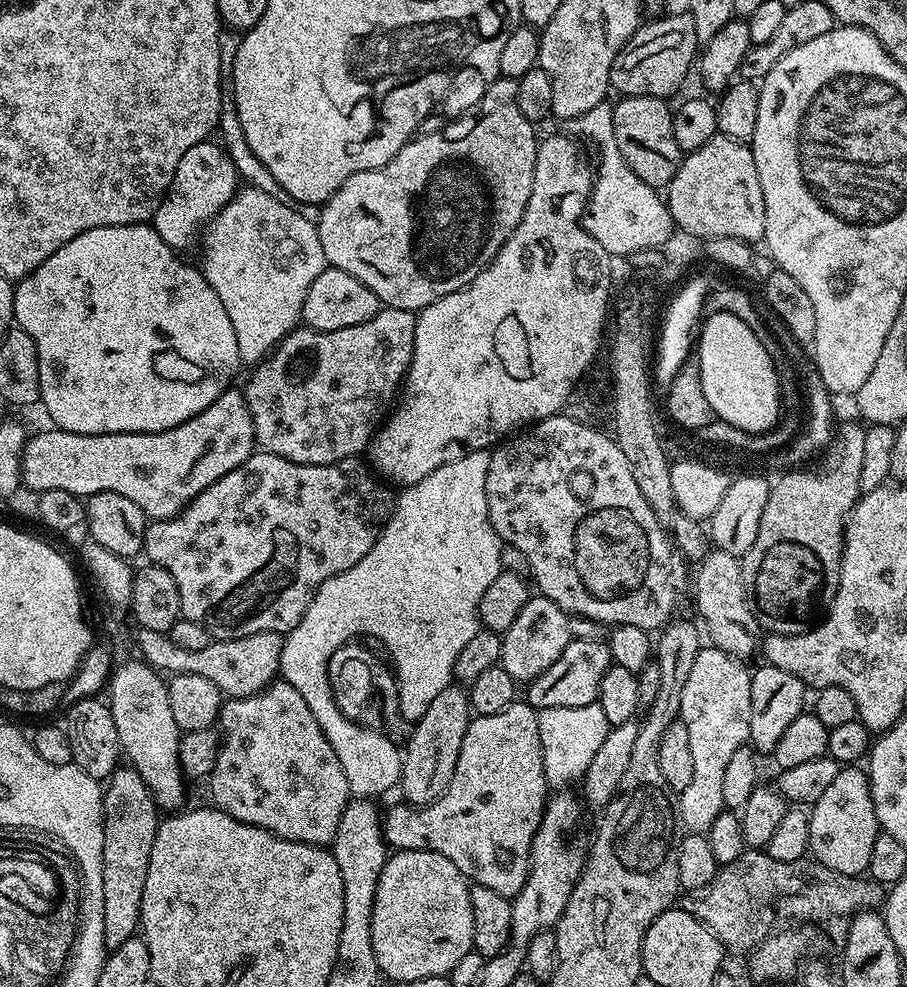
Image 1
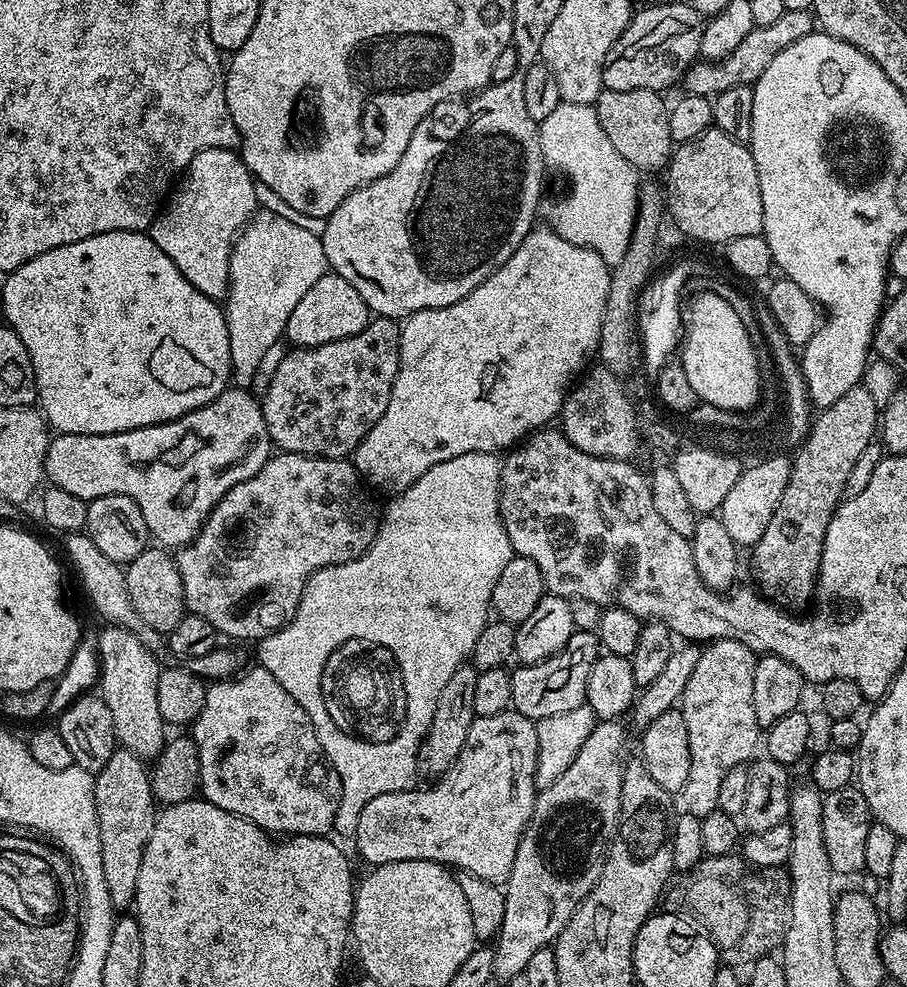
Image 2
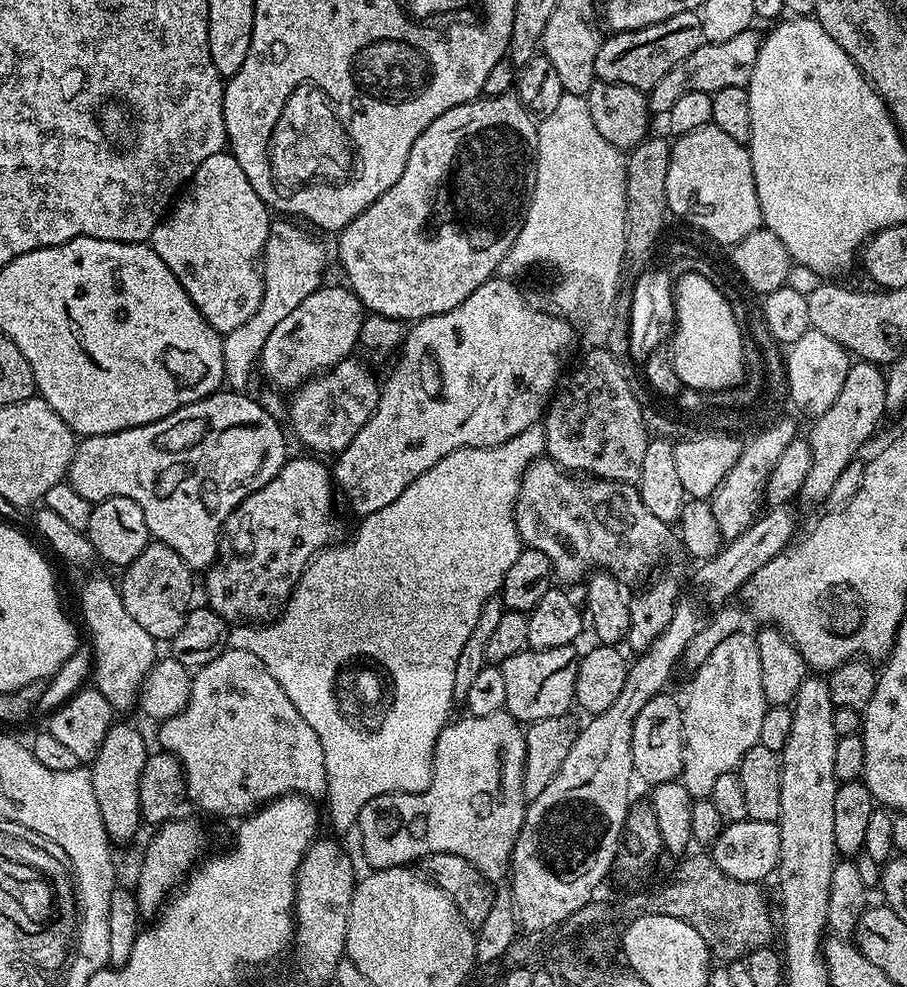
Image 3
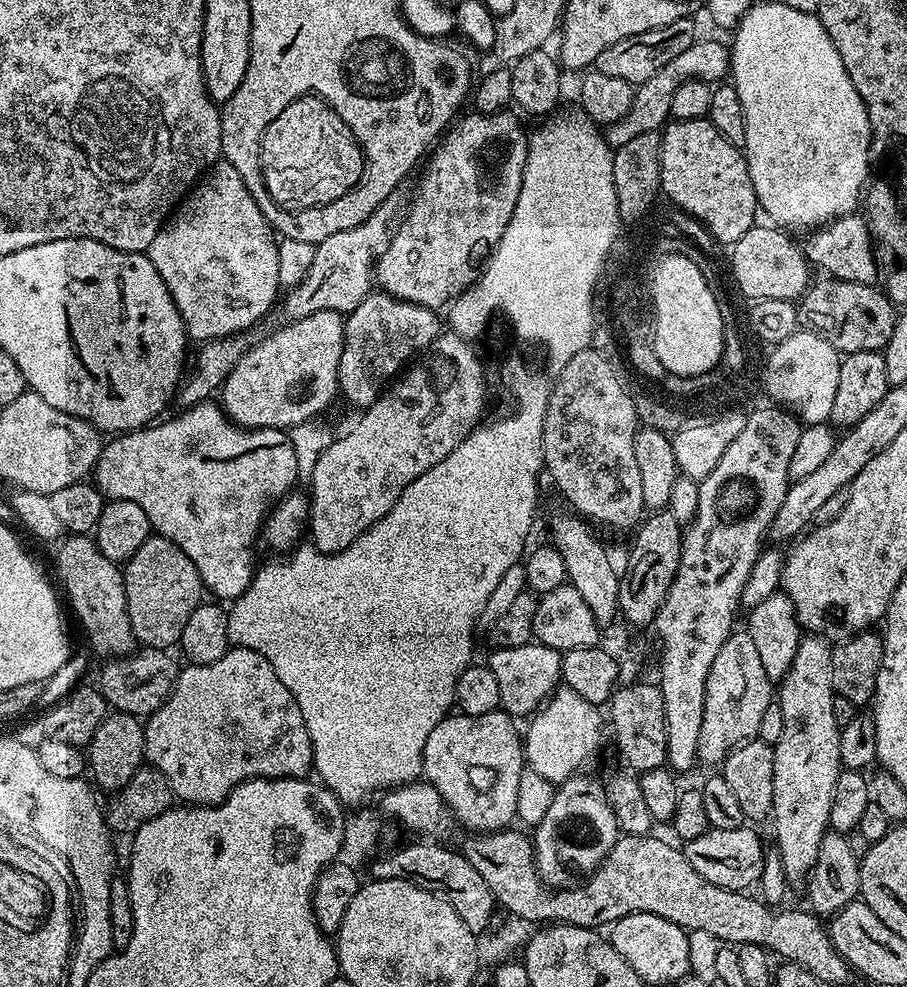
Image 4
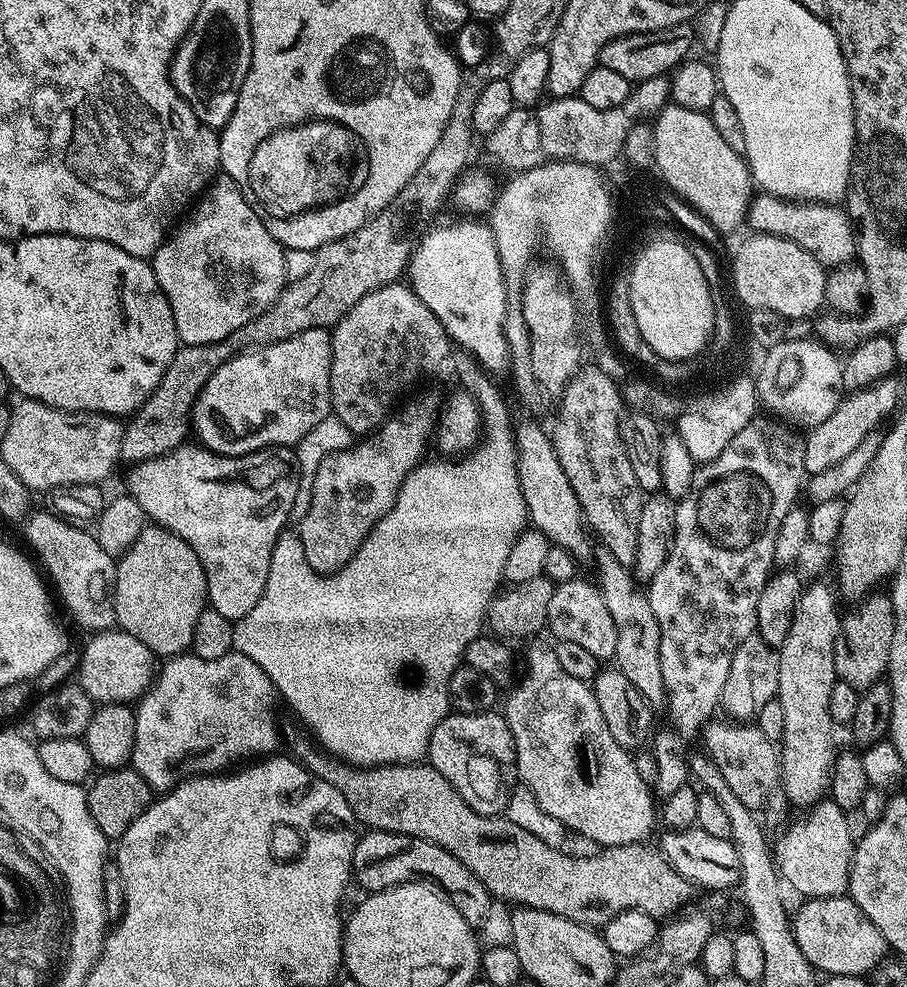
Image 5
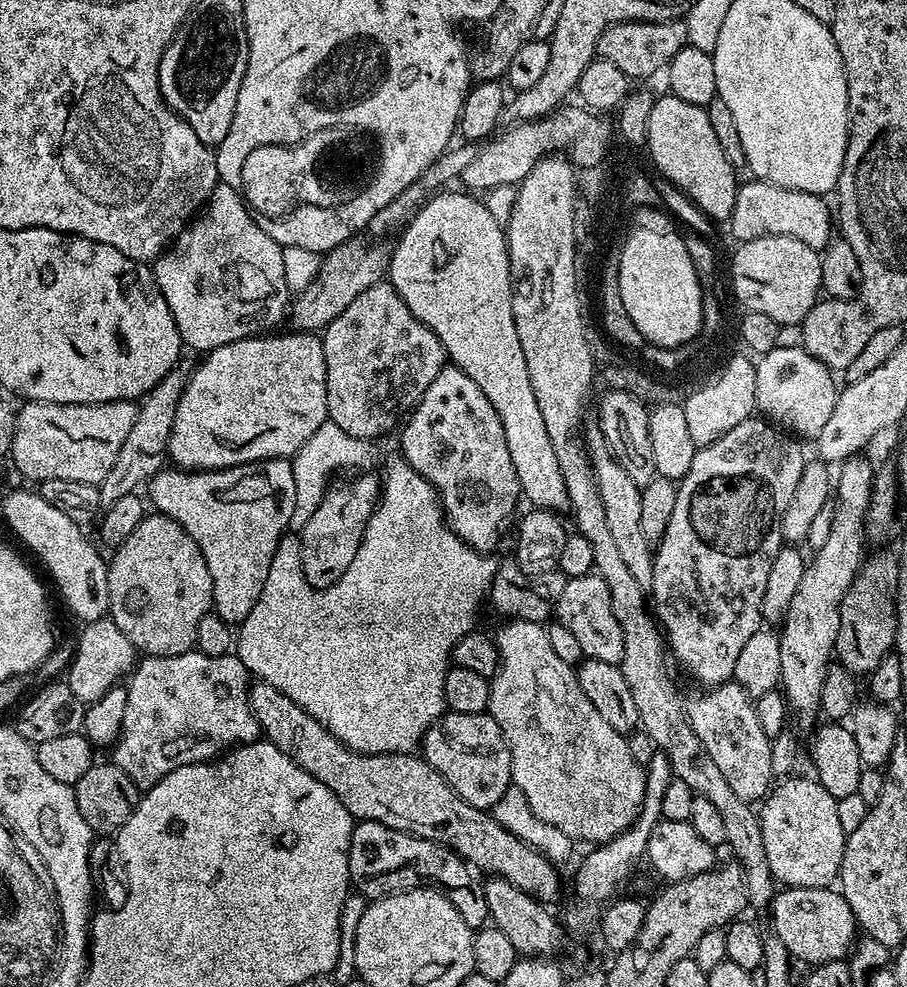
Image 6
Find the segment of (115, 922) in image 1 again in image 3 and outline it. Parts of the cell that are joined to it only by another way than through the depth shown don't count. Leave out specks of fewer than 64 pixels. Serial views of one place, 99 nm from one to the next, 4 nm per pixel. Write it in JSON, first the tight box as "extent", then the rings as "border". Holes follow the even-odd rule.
{"extent":[90,723,150,842],"border":[[[113,723],[102,738],[98,754],[90,762],[94,798],[98,798],[98,810],[102,814],[102,826],[112,842],[128,840],[142,827],[139,808],[139,776],[147,762],[150,747],[144,736],[132,724]]]}

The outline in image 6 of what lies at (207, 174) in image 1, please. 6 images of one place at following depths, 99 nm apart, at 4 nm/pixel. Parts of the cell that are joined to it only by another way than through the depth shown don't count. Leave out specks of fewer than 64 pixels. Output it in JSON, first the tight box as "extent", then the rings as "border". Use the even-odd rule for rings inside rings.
{"extent":[151,183,290,354],"border":[[[217,183],[216,189],[208,196],[208,202],[200,209],[198,215],[189,223],[188,227],[183,228],[176,235],[175,240],[156,257],[151,265],[152,276],[156,280],[158,290],[162,290],[162,298],[166,298],[166,306],[170,306],[170,314],[174,314],[174,326],[178,326],[183,347],[185,349],[193,348],[199,354],[213,352],[216,348],[226,346],[235,340],[247,340],[255,337],[257,334],[267,333],[275,324],[285,323],[286,317],[290,312],[290,289],[286,282],[286,273],[283,269],[283,248],[270,234],[266,234],[263,223],[250,211],[245,203],[243,195],[237,189]]]}

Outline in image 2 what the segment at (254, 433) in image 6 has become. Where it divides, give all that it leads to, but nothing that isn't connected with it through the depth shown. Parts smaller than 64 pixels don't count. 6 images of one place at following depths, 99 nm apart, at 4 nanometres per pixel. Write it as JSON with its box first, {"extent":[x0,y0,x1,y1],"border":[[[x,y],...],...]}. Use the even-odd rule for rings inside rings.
{"extent":[283,274,370,348],"border":[[[325,274],[298,301],[294,314],[290,314],[289,321],[286,322],[283,339],[289,340],[292,343],[289,345],[296,348],[322,346],[358,334],[368,325],[369,319],[370,313],[366,302],[362,302],[362,294],[358,294],[358,290],[354,290],[346,278]]]}

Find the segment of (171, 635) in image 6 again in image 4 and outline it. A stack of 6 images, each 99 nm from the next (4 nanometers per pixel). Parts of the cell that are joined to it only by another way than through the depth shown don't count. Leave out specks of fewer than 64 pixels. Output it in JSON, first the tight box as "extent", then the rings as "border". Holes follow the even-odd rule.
{"extent":[122,534,202,650],"border":[[[153,534],[142,542],[142,546],[138,546],[138,554],[127,560],[122,571],[126,610],[133,637],[145,648],[168,650],[171,644],[172,647],[179,645],[186,621],[202,603],[202,585],[194,562],[190,562],[190,558],[186,558],[186,554],[182,554],[174,542]]]}

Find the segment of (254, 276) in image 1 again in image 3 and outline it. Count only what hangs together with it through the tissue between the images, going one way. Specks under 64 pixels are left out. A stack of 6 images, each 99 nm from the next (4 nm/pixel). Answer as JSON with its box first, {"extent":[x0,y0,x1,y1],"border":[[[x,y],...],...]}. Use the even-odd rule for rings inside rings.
{"extent":[223,221,326,391],"border":[[[276,221],[269,227],[267,244],[261,259],[261,276],[264,282],[262,302],[255,314],[234,331],[225,333],[223,342],[223,372],[225,385],[231,391],[243,391],[250,374],[259,363],[262,347],[278,323],[282,322],[302,302],[323,283],[326,254],[323,246],[298,227]]]}

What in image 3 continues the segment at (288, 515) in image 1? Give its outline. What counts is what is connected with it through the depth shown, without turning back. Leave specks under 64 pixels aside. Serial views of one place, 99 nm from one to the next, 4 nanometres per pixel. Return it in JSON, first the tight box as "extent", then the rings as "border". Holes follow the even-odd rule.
{"extent":[203,454,337,622],"border":[[[308,454],[303,455],[293,455],[291,458],[285,460],[282,470],[278,470],[278,474],[274,478],[270,478],[270,482],[266,482],[266,486],[262,486],[262,490],[254,490],[254,494],[246,497],[232,511],[230,518],[226,518],[224,529],[220,531],[220,550],[216,554],[216,560],[213,562],[211,568],[203,573],[204,592],[208,595],[208,600],[206,600],[207,607],[213,608],[226,621],[268,622],[279,616],[284,605],[288,603],[288,599],[292,597],[292,592],[296,589],[296,584],[300,581],[300,575],[304,573],[304,569],[308,567],[308,563],[312,561],[312,557],[318,552],[323,552],[325,548],[329,547],[337,539],[336,524],[332,521],[332,492],[334,496],[333,473],[330,471],[329,465],[327,468],[320,461],[323,459],[313,458]]]}

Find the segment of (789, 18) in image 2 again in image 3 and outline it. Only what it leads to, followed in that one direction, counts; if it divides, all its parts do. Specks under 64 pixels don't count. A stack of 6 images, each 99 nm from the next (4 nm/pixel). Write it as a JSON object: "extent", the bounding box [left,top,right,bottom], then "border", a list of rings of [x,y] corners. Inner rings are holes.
{"extent":[647,27,762,114],"border":[[[755,27],[742,30],[735,38],[730,38],[730,42],[705,42],[694,50],[694,54],[689,54],[687,58],[682,58],[674,70],[669,70],[654,87],[647,93],[649,113],[667,114],[670,106],[682,98],[682,94],[691,94],[694,90],[703,92],[717,92],[726,90],[726,86],[746,86],[754,74],[756,59],[760,53],[762,43],[761,33],[756,33]]]}

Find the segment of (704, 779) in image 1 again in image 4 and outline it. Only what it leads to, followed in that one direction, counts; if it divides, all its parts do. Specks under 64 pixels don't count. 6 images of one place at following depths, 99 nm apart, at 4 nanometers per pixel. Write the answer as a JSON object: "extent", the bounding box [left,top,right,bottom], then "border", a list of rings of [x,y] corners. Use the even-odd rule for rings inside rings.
{"extent":[696,630,774,765],"border":[[[736,630],[718,650],[718,658],[714,658],[714,666],[710,666],[710,674],[706,678],[706,704],[702,710],[702,730],[698,734],[696,754],[701,765],[723,765],[728,753],[747,740],[753,739],[758,730],[758,722],[762,722],[762,713],[766,706],[774,703],[774,682],[766,678],[766,670],[758,650],[754,647],[754,638],[750,638],[747,631]]]}

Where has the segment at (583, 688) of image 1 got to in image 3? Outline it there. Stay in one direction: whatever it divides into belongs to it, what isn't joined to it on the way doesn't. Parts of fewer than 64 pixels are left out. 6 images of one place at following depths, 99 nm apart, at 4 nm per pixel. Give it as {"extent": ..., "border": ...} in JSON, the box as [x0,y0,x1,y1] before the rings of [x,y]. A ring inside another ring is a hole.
{"extent":[499,644,578,725],"border":[[[567,644],[557,648],[534,648],[506,658],[499,668],[506,689],[504,711],[525,725],[546,718],[564,718],[574,708],[576,691],[574,682],[578,674],[578,650],[576,644]]]}

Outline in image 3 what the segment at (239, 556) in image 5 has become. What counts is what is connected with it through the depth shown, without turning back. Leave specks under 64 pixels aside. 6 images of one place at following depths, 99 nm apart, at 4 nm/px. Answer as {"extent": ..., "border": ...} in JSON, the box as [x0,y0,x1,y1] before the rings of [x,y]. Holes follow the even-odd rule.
{"extent":[67,390,289,570],"border":[[[217,390],[153,424],[127,428],[101,436],[85,436],[76,445],[68,467],[67,483],[93,502],[111,496],[131,498],[142,506],[149,537],[170,546],[193,570],[207,570],[220,550],[220,531],[226,518],[254,490],[262,490],[289,459],[288,444],[280,424],[243,391]]]}

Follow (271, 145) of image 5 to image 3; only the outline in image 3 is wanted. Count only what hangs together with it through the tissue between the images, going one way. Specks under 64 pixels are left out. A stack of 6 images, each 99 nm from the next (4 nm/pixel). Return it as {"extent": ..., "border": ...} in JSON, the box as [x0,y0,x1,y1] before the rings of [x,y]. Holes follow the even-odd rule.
{"extent":[269,83,354,186],"border":[[[307,83],[291,92],[272,131],[269,160],[272,175],[281,185],[298,186],[315,180],[338,182],[351,173],[354,150],[325,89]]]}

